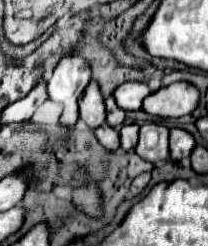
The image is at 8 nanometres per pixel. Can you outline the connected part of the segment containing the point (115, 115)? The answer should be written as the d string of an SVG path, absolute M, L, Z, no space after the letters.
M109 95L105 103L107 103L107 123L109 123L111 127L119 129L119 127L123 125L123 121L125 121L125 111L123 111L121 107L117 107L113 95Z

